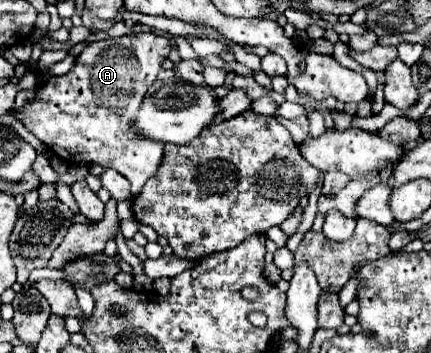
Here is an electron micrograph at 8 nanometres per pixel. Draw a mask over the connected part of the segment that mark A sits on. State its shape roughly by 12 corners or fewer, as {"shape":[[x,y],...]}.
{"shape":[[153,33],[89,43],[17,119],[137,197],[163,145],[127,135],[169,57]]}

